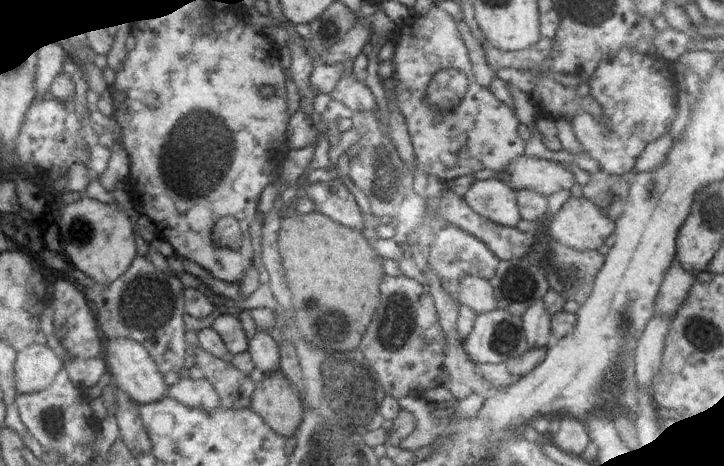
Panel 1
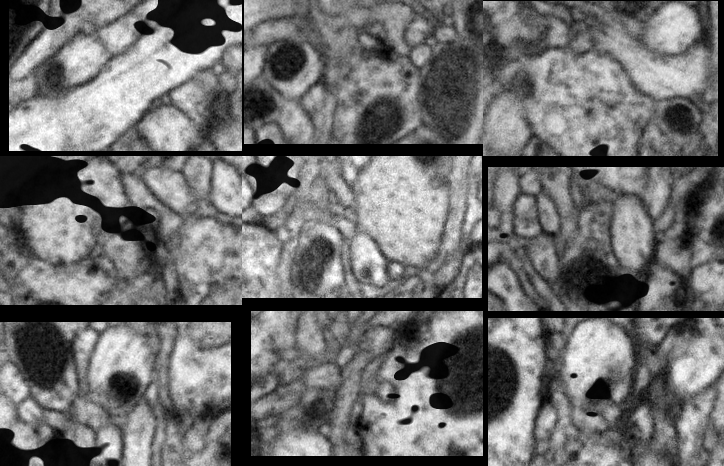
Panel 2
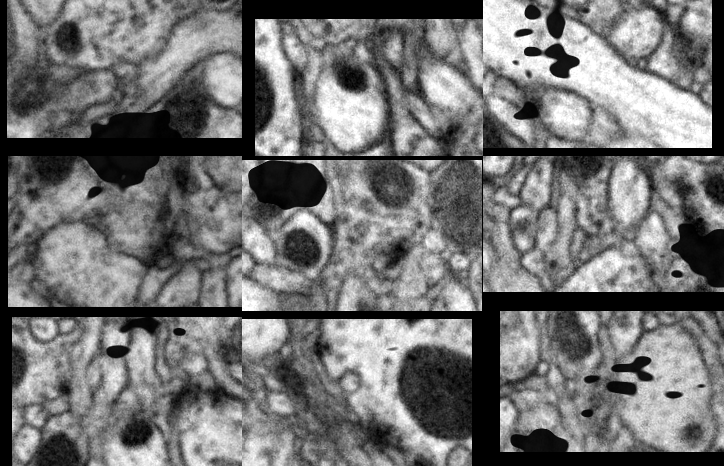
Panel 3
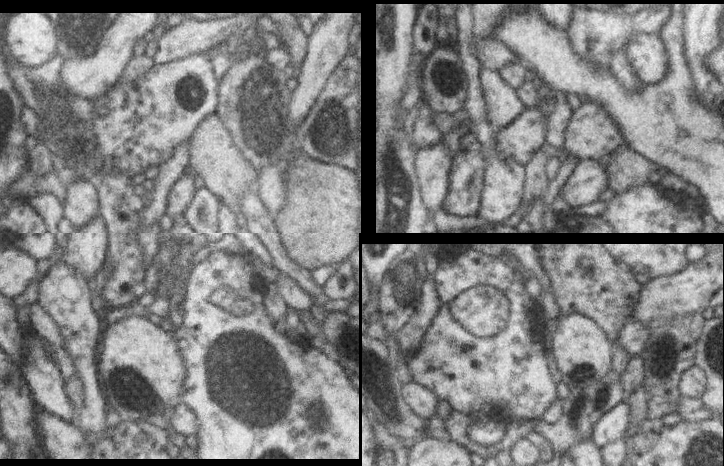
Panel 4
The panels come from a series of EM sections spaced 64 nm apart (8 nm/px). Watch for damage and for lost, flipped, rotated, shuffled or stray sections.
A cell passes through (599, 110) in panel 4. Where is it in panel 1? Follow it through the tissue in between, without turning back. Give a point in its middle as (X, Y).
(580, 223)

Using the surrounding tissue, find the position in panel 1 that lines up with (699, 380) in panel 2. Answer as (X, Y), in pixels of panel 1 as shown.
(1, 266)

